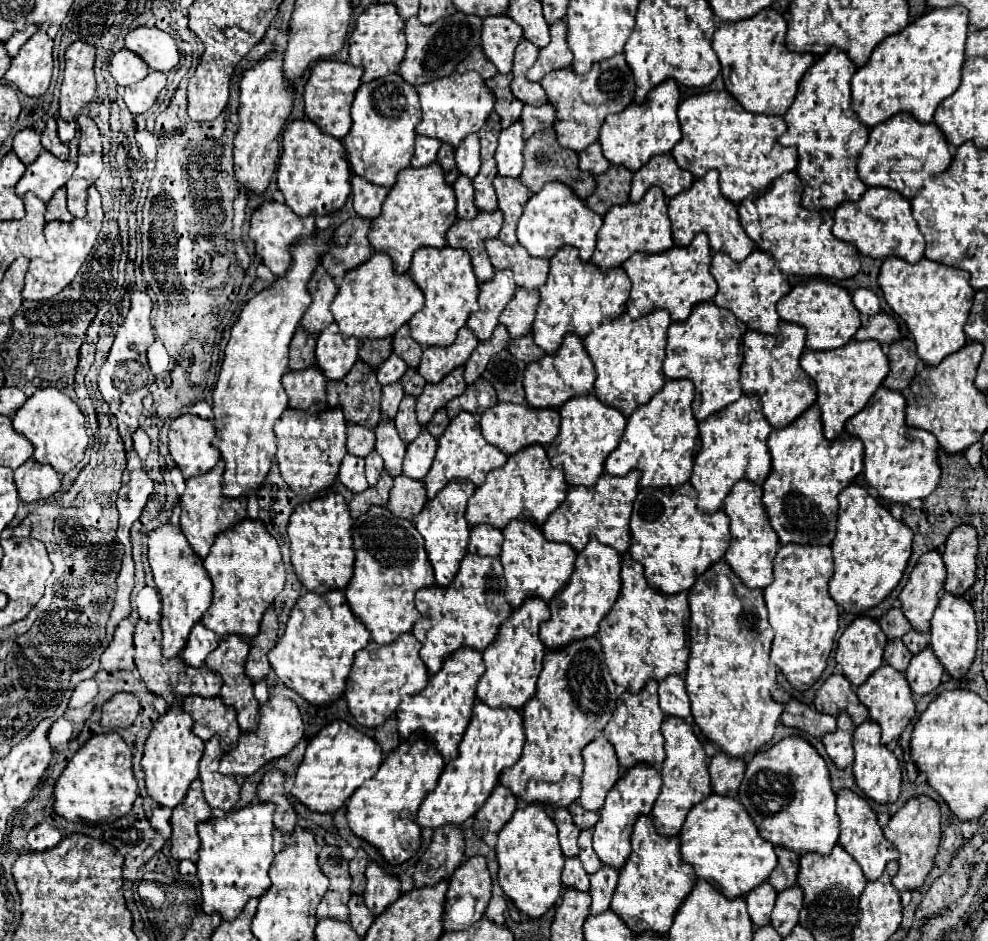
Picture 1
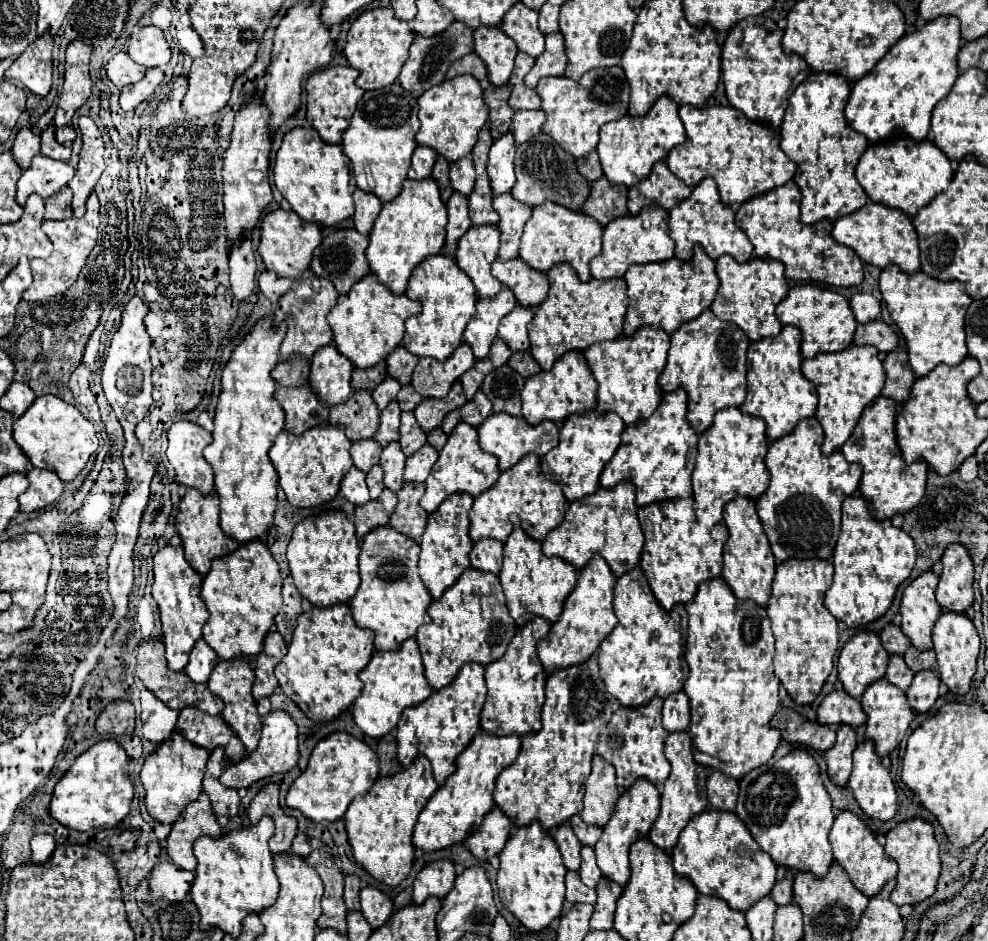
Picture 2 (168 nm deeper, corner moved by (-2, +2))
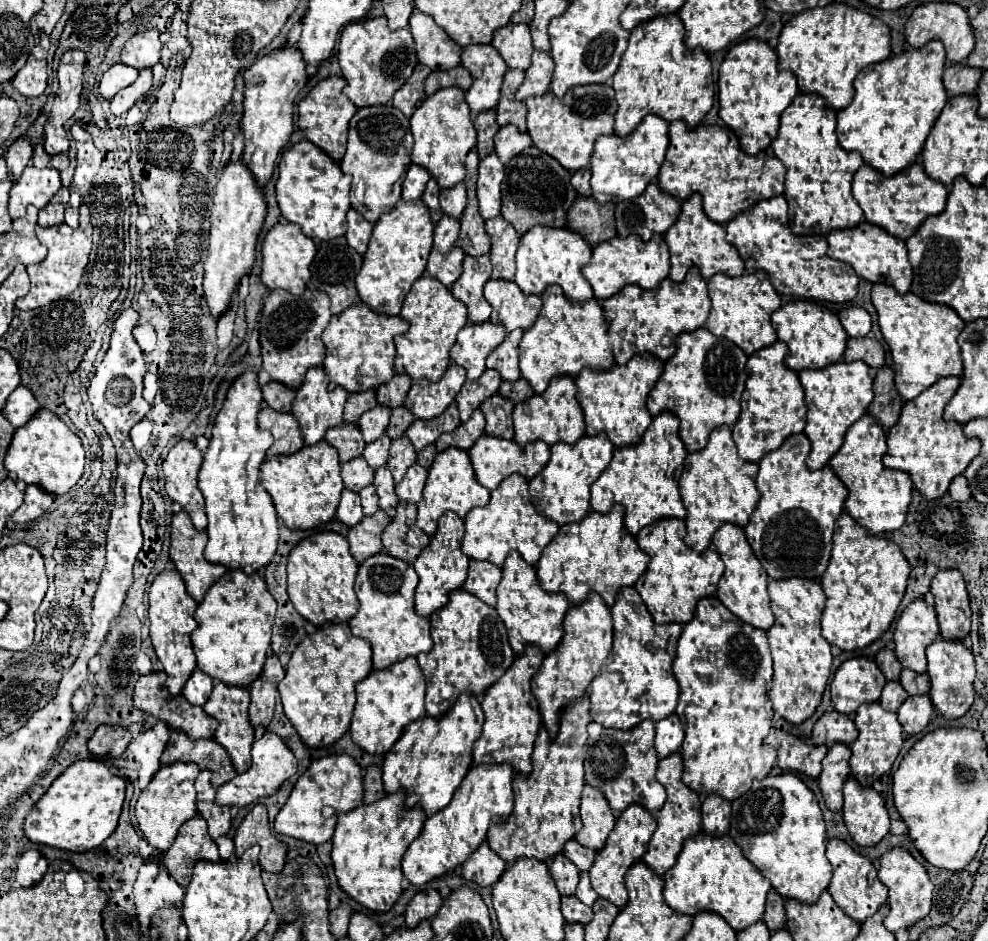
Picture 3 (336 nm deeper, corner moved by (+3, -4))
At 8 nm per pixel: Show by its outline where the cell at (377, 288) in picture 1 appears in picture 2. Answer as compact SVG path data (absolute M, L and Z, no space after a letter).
M367 274L363 280L353 284L351 292L339 296L337 304L327 316L327 324L333 330L333 342L337 352L341 352L355 368L367 370L375 364L387 360L387 356L401 346L405 334L405 320L421 312L421 304L409 300L405 294L395 296L391 290L375 280L375 274Z

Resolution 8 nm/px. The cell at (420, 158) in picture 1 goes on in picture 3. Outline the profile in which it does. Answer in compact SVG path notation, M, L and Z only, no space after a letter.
M412 164L408 168L404 186L402 186L402 198L406 200L418 200L422 196L422 190L426 188L426 182L430 180L430 174L426 174L426 170L422 170L422 166Z

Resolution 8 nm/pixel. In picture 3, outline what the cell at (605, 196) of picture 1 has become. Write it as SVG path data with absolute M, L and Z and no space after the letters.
M580 196L568 210L568 228L582 234L590 242L590 246L610 240L616 236L614 208L616 208L614 202L600 204L592 196L590 198Z

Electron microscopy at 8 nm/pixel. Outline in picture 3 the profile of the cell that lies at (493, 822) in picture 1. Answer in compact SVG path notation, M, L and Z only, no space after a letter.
M484 840L474 854L470 854L464 862L462 876L466 880L472 880L480 886L490 886L500 878L500 874L506 870L506 862L490 848L488 840Z

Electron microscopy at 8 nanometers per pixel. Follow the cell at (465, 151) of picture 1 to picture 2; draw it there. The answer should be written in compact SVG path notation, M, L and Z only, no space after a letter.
M463 158L455 164L451 164L449 180L451 180L451 186L455 192L469 196L473 190L473 184L475 184L475 168L473 168L471 158Z

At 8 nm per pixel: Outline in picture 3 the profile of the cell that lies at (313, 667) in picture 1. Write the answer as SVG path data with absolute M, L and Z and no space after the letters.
M328 622L302 638L292 652L284 680L278 682L284 714L302 742L312 748L330 746L348 730L356 704L354 684L372 672L370 654L370 644L364 638L354 638L348 624Z

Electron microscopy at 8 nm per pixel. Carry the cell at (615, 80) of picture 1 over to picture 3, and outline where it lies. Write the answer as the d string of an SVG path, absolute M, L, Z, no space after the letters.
M608 84L574 86L564 94L564 98L556 98L552 92L546 92L542 96L526 98L526 106L528 134L532 136L534 146L556 158L570 172L588 168L594 140L602 134L612 134L614 130L616 96L614 88Z

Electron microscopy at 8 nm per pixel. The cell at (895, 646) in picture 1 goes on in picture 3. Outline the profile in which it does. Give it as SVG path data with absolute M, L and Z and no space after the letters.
M892 680L892 682L886 682L884 690L882 690L882 696L880 696L880 704L890 710L890 712L896 712L898 706L908 698L904 686L898 682L898 680Z

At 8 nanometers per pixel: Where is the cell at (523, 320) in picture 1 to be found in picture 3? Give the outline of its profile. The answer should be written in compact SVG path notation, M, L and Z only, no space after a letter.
M522 330L508 332L504 342L500 346L496 346L486 360L488 368L498 370L500 376L510 382L520 378L520 368L518 368L518 342L520 342L520 338L522 338Z

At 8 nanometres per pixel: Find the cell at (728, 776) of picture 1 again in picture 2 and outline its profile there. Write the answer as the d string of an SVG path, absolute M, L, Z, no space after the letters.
M713 772L707 780L707 796L713 810L733 812L739 796L739 782L725 776L723 772Z

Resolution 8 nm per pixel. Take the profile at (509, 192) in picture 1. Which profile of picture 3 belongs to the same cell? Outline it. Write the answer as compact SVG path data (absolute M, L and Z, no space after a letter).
M502 216L486 220L486 232L492 238L492 250L490 250L492 266L494 266L492 278L512 280L514 278L514 270L516 270L514 256L516 256L520 234Z

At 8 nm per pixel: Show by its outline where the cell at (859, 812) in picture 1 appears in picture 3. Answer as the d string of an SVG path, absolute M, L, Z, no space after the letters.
M830 838L828 840L826 858L830 860L830 864L834 868L832 880L828 884L828 892L834 896L834 902L850 918L854 918L858 924L862 924L862 920L866 920L870 914L874 914L886 902L888 888L882 886L882 882L878 880L878 870L874 868L874 864L866 856L852 850L852 846L848 842L844 842L842 838Z

